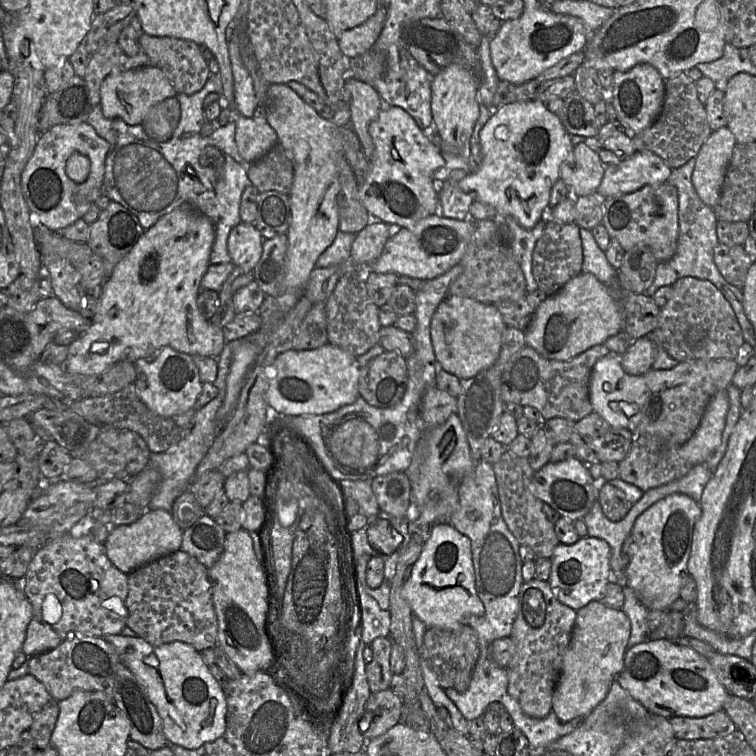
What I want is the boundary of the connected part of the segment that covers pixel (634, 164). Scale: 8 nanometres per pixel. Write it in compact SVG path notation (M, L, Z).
M636 151L619 163L606 166L597 191L612 197L628 194L652 184L667 182L672 169L659 156L646 151Z

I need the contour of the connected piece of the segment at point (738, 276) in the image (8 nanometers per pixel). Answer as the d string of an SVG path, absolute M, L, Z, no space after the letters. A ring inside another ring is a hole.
M722 243L714 248L714 262L723 278L739 289L743 288L747 272L754 263L743 246Z

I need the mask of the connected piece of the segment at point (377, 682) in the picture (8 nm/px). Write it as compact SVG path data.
M378 637L370 644L373 659L366 664L366 677L371 693L389 689L392 676L390 654L392 641L389 637Z

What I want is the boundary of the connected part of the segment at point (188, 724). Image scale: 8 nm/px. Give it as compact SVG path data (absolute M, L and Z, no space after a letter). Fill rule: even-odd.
M121 634L104 637L144 687L162 720L162 729L172 744L197 749L226 731L227 702L223 688L193 646L181 641L152 645L140 638Z

